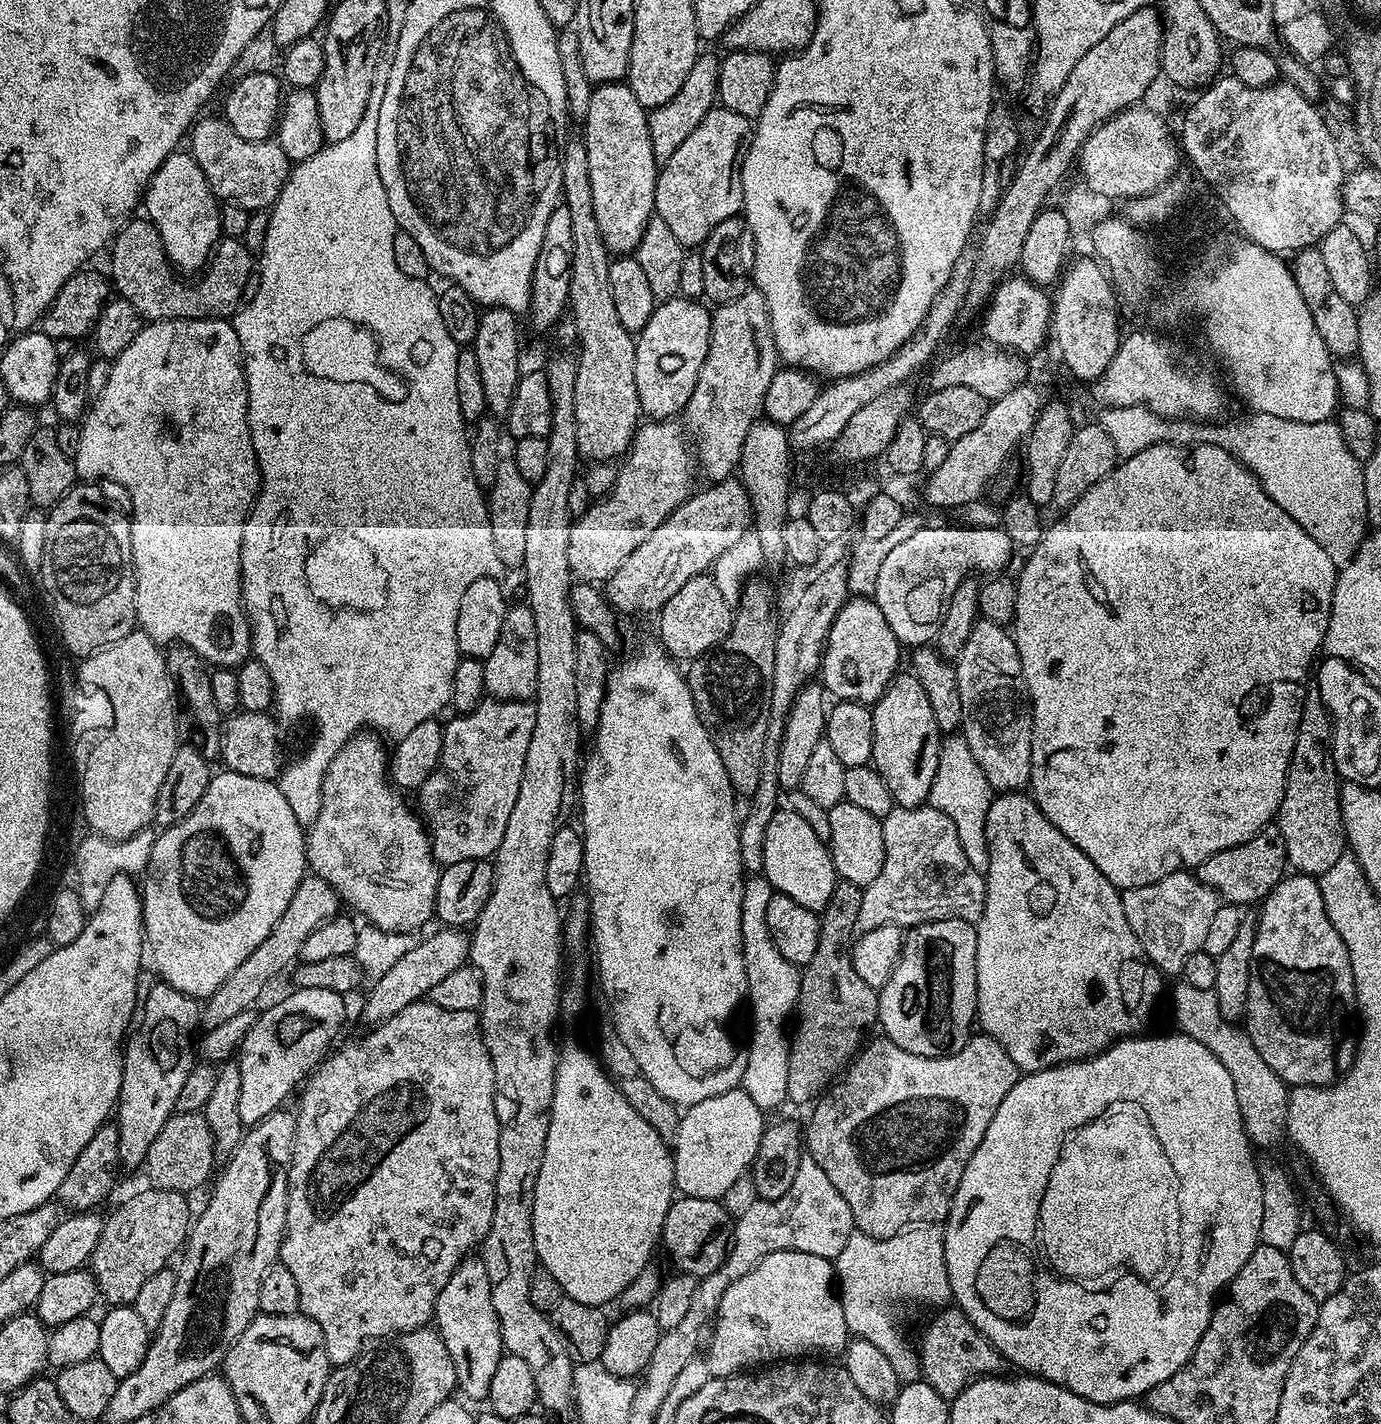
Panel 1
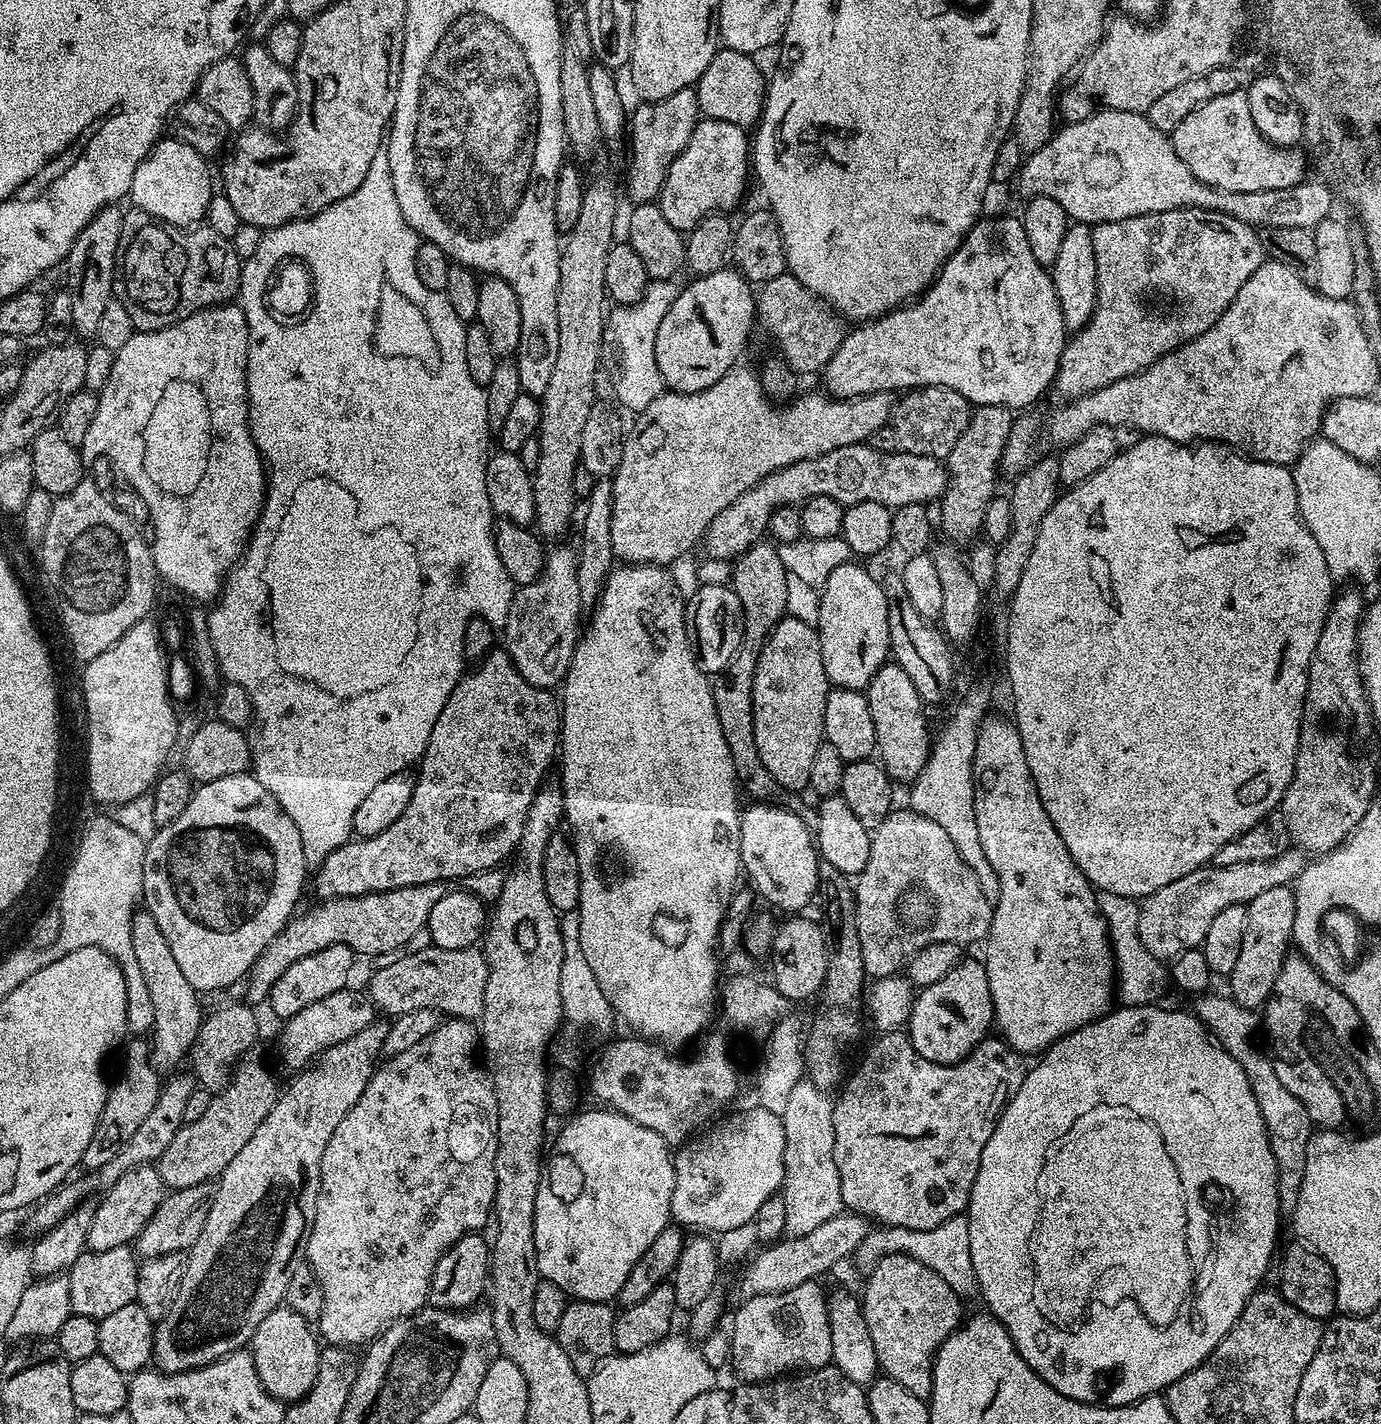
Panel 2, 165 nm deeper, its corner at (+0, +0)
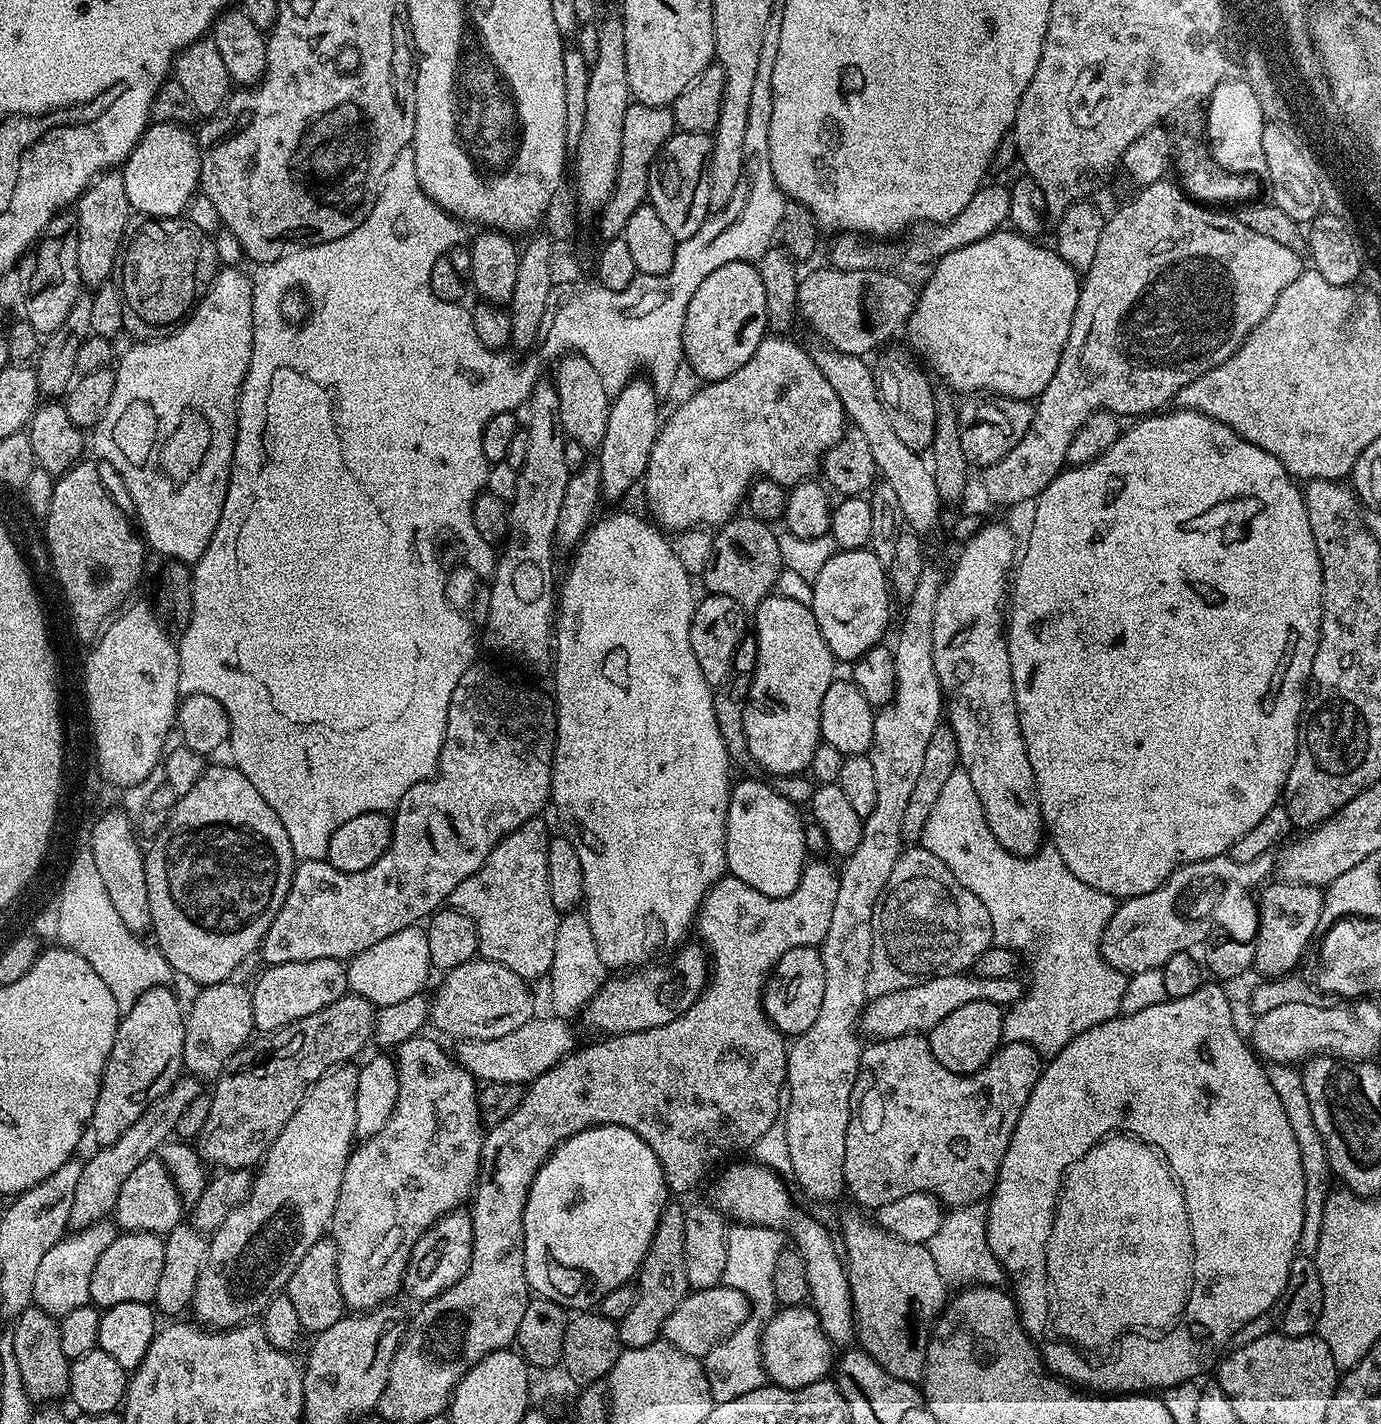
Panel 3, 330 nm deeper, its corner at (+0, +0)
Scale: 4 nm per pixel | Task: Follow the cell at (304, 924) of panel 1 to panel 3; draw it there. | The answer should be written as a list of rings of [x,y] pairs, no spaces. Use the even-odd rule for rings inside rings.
[[[540,818],[528,820],[497,842],[480,869],[458,882],[447,899],[451,907],[465,912],[474,922],[483,959],[498,962],[529,982],[548,975],[554,962],[554,938],[561,917],[550,898],[550,831],[542,821]]]

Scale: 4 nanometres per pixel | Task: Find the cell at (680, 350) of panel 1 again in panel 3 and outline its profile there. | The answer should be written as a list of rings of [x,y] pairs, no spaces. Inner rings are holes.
[[[730,262],[726,266],[718,266],[718,270],[714,270],[714,274],[708,275],[707,278],[702,280],[702,286],[698,286],[698,290],[694,290],[694,298],[690,298],[690,306],[686,310],[686,318],[684,319],[684,358],[687,364],[687,367],[692,367],[694,371],[697,372],[698,375],[701,376],[701,381],[711,382],[714,380],[721,380],[722,378],[726,378],[730,374],[734,374],[734,370],[738,370],[742,366],[746,366],[746,362],[750,362],[750,358],[754,354],[754,350],[758,350],[758,346],[763,342],[766,333],[769,331],[768,326],[768,315],[766,314],[766,286],[762,286],[762,278],[760,277],[759,267],[755,263],[752,262]]]

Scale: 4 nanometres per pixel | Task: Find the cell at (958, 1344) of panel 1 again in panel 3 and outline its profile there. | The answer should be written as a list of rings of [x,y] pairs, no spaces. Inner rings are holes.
[[[848,1216],[840,1224],[858,1344],[886,1374],[916,1384],[923,1381],[932,1324],[934,1328],[949,1303],[950,1288],[938,1274],[927,1244],[902,1242],[868,1220]]]

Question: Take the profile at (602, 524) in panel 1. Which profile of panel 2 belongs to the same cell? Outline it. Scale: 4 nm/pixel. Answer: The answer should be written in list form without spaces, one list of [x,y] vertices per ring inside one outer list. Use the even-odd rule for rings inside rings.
[[[743,366],[733,368],[731,372],[726,373],[722,378],[718,378],[718,382],[714,382],[714,386],[710,386],[701,392],[686,393],[666,390],[658,398],[654,398],[654,402],[650,402],[650,406],[646,406],[644,412],[639,413],[635,417],[636,425],[633,428],[631,425],[624,441],[622,462],[611,477],[612,517],[610,518],[610,538],[612,539],[613,557],[624,564],[672,566],[672,563],[679,556],[686,555],[695,544],[697,547],[703,541],[710,522],[714,522],[714,518],[718,518],[718,514],[722,514],[722,510],[726,510],[743,492],[760,484],[762,478],[766,478],[770,474],[777,472],[778,469],[790,466],[794,462],[802,462],[815,456],[830,454],[830,450],[838,450],[842,446],[863,444],[871,441],[873,439],[871,436],[883,424],[885,427],[891,421],[893,403],[894,396],[890,392],[875,392],[865,396],[855,396],[853,400],[838,400],[825,394],[823,391],[817,390],[817,392],[808,392],[805,396],[803,394],[797,395],[795,398],[777,406],[773,401],[769,400],[768,395],[762,390],[759,375],[753,369],[751,372],[750,369],[743,368]]]

